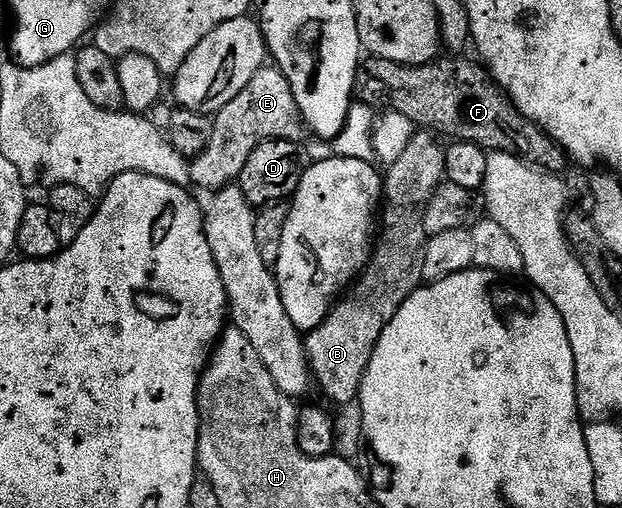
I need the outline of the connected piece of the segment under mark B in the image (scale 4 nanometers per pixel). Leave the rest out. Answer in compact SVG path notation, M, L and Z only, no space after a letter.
M427 130L416 131L415 137L405 146L401 158L386 169L381 197L381 227L373 244L371 259L361 275L350 285L349 291L332 307L331 312L312 332L306 333L307 361L311 363L312 377L317 381L325 395L335 404L347 404L359 395L363 384L365 370L373 358L373 350L389 322L401 310L401 306L424 283L423 263L429 233L425 226L425 212L435 191L444 183L445 148L439 145L440 137Z

